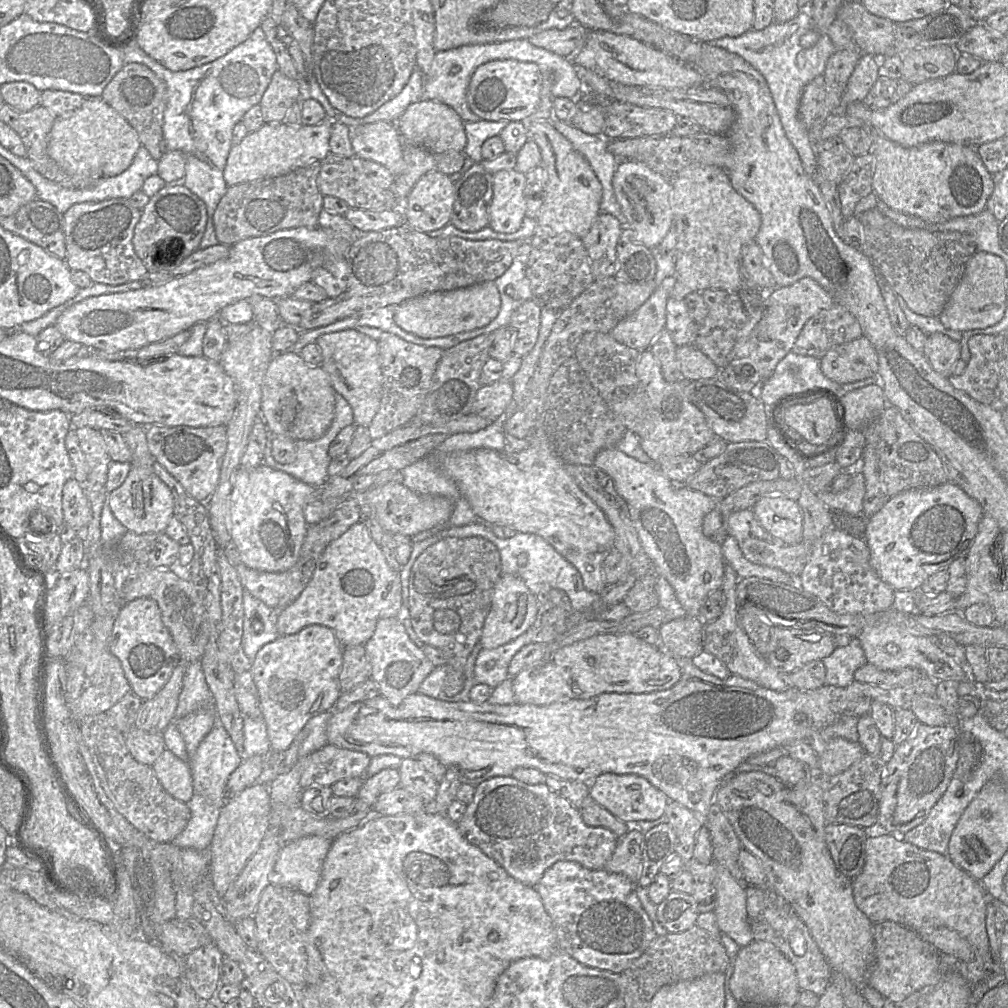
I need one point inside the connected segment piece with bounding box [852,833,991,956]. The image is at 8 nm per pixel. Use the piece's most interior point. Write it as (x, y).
(919, 889)

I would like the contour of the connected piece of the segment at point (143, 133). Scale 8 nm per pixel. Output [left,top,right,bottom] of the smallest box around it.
[100,64,167,161]

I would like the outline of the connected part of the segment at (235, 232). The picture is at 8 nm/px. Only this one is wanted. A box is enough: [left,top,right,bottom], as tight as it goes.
[213,161,324,246]

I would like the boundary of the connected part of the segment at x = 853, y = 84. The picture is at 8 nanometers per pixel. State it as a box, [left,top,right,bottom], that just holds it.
[834,53,886,114]

